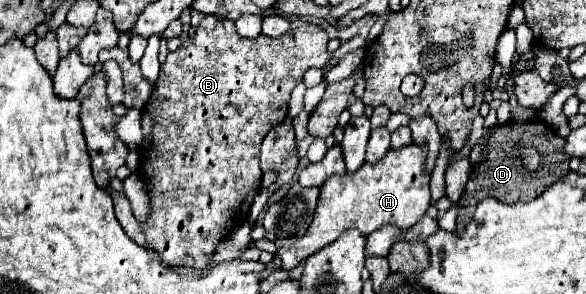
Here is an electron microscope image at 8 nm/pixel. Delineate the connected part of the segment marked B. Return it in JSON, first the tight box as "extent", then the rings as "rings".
{"extent":[139,16,333,268],"rings":[[[205,16],[193,38],[187,38],[179,50],[169,52],[161,66],[155,88],[143,106],[143,160],[139,174],[149,196],[149,218],[141,230],[153,250],[169,266],[205,268],[215,256],[215,248],[239,224],[247,222],[253,198],[261,190],[259,144],[263,136],[287,118],[287,104],[293,88],[303,80],[309,68],[325,68],[333,54],[327,50],[327,32],[311,22],[293,20],[287,34],[279,38],[257,36],[243,38],[229,18]]]}

